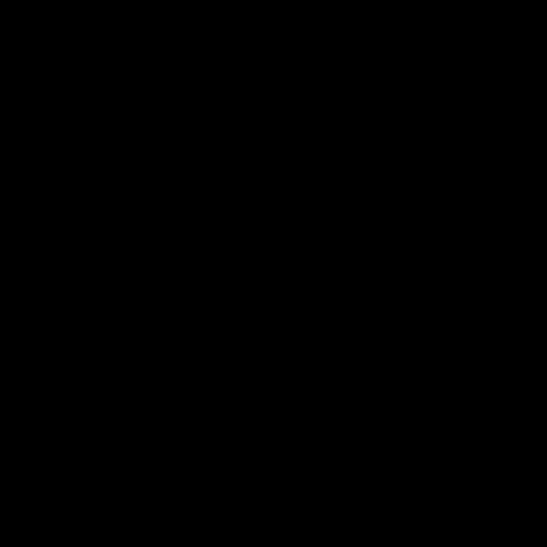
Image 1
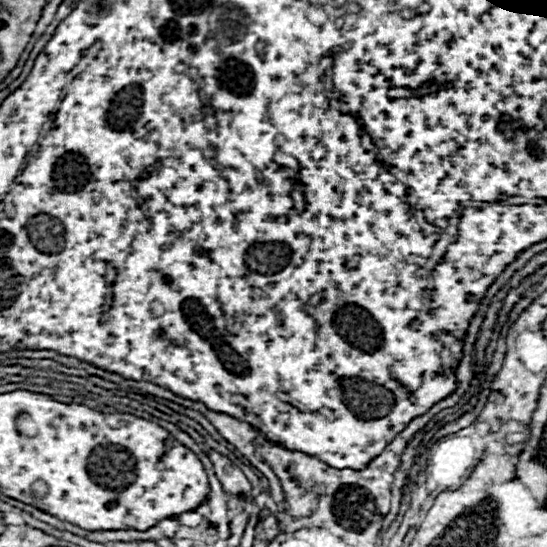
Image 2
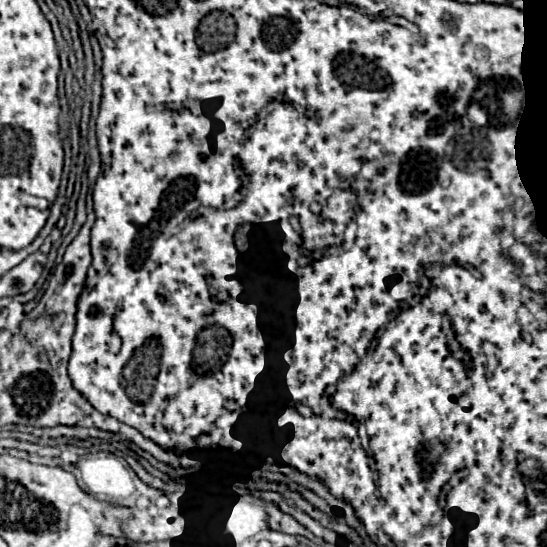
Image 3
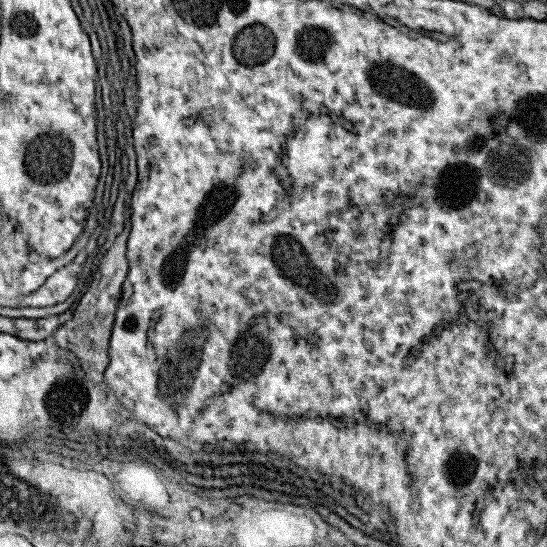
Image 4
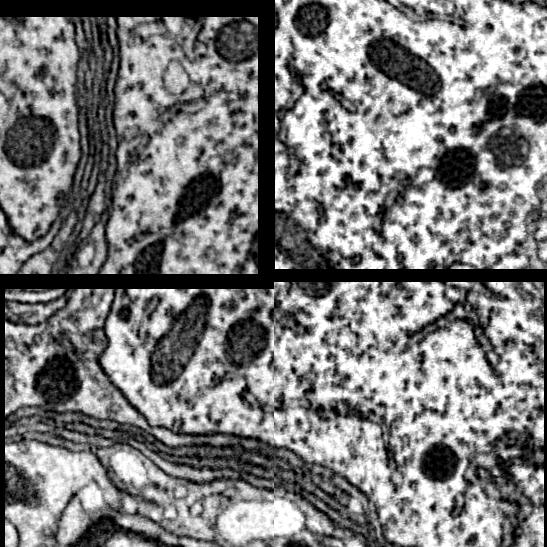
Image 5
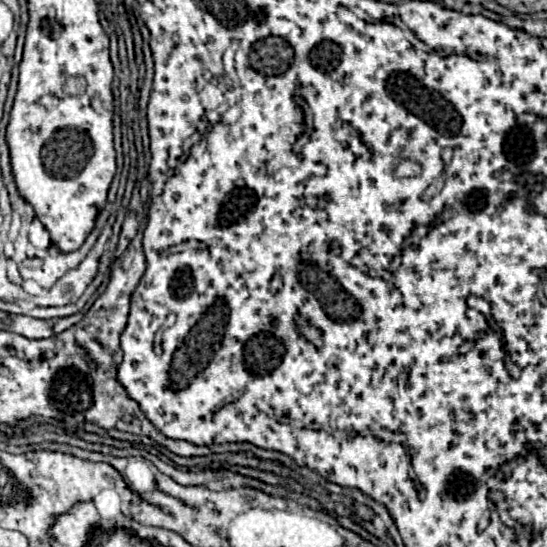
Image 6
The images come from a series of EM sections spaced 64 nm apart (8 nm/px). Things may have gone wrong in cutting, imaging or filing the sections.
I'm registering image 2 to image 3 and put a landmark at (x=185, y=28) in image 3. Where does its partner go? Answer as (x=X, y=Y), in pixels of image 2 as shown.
(x=36, y=263)

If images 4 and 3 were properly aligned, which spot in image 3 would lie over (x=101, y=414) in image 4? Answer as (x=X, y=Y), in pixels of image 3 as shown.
(x=67, y=403)

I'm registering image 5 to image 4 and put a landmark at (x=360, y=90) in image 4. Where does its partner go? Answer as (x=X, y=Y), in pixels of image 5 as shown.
(x=361, y=69)

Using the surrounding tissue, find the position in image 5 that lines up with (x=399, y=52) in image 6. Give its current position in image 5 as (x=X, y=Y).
(x=381, y=16)

